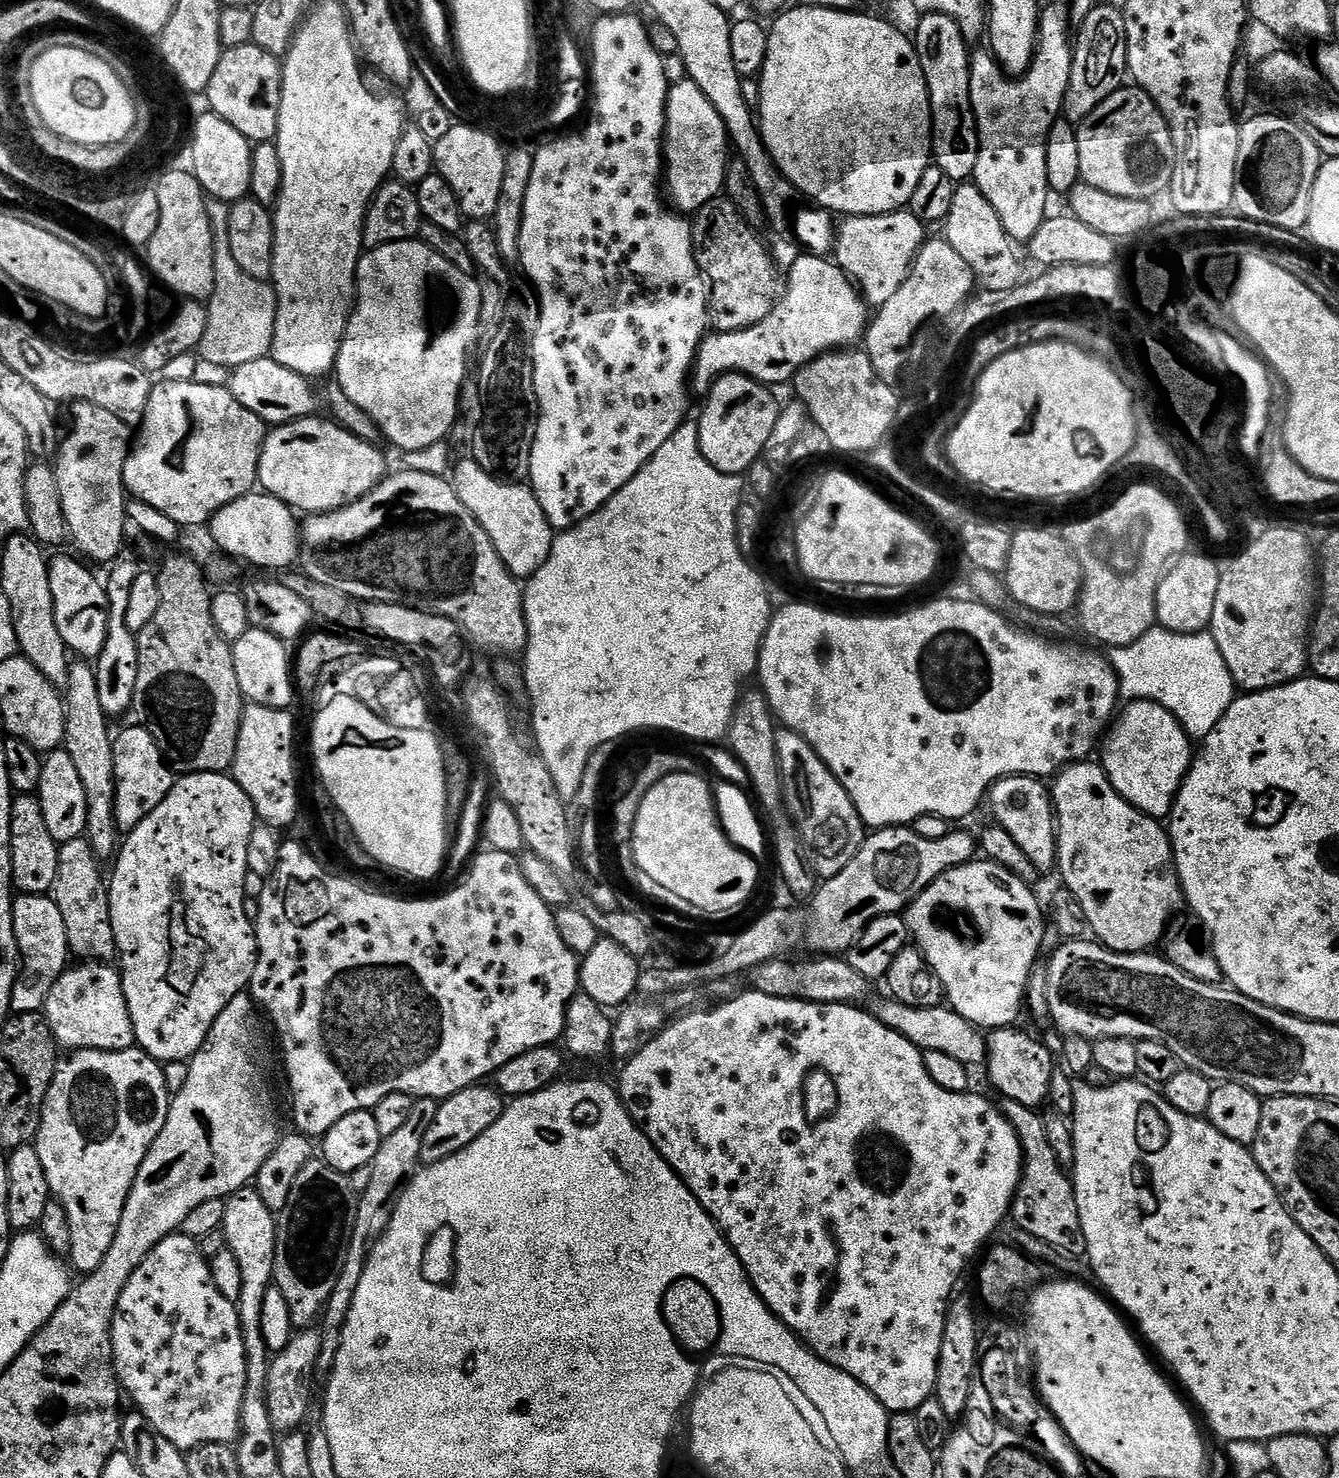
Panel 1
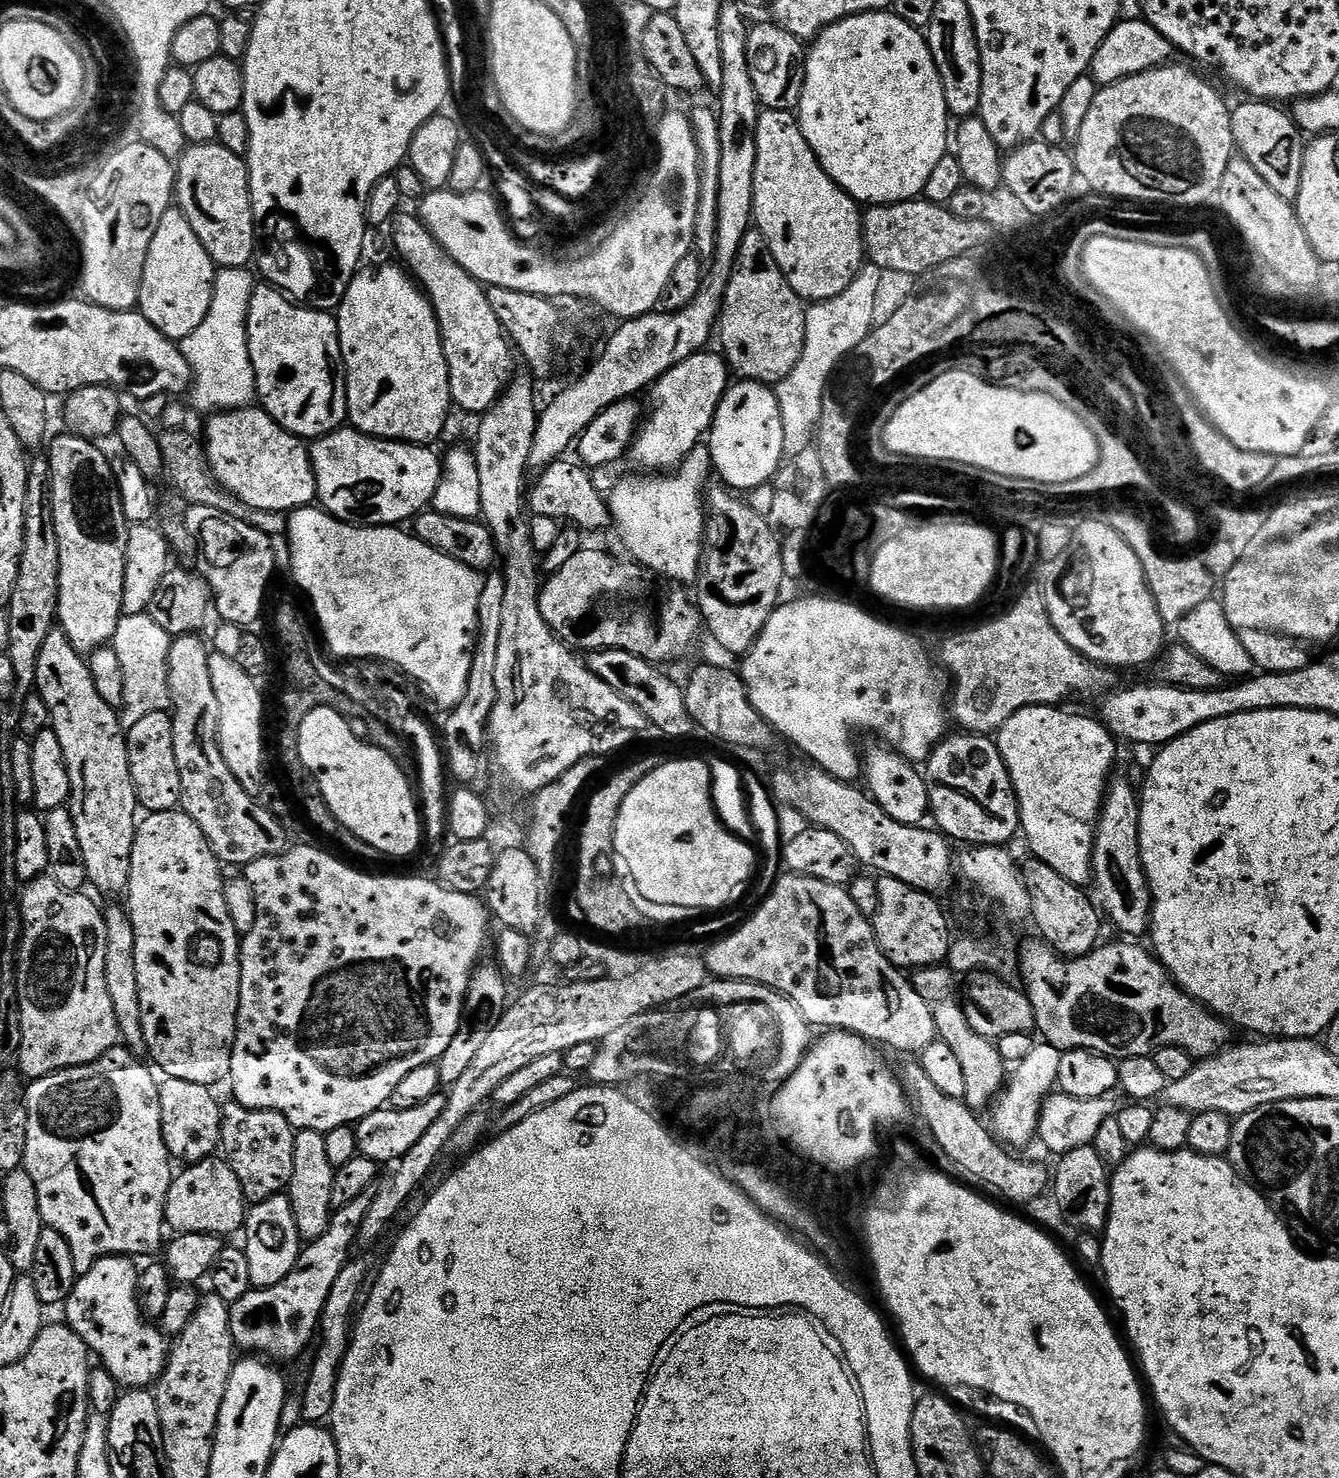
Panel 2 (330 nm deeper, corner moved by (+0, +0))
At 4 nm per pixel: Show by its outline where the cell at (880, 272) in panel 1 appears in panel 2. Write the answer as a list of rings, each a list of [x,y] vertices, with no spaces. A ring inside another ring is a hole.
[[[764,110],[758,118],[758,162],[754,162],[752,214],[755,231],[766,238],[766,246],[770,246],[770,254],[774,254],[774,262],[778,262],[786,282],[790,282],[805,302],[829,300],[842,294],[866,263],[861,205],[822,170],[814,150],[810,150],[810,142],[806,142],[802,134],[799,119],[792,112]]]

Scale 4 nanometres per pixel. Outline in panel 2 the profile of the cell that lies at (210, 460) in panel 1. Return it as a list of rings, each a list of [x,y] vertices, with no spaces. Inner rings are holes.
[[[260,406],[234,408],[217,412],[207,417],[208,425],[202,431],[204,454],[208,457],[208,468],[212,477],[234,498],[246,506],[267,512],[291,514],[298,508],[317,503],[316,479],[312,469],[312,454],[309,445],[294,433],[287,432]]]

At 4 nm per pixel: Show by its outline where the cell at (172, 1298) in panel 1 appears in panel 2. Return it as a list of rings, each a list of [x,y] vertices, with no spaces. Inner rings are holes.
[[[103,1256],[96,1260],[90,1271],[83,1273],[77,1279],[70,1298],[63,1305],[68,1327],[73,1328],[86,1342],[89,1353],[96,1356],[99,1363],[106,1369],[121,1389],[126,1388],[148,1388],[151,1389],[159,1380],[164,1367],[168,1364],[170,1351],[169,1341],[163,1331],[155,1323],[149,1321],[140,1308],[138,1302],[138,1278],[140,1272],[136,1268],[137,1261],[127,1256]]]

